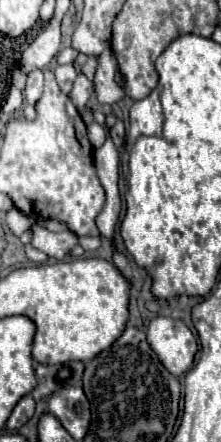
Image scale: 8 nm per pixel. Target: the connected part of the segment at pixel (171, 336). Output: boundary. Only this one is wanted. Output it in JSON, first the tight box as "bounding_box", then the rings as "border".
{"bounding_box":[146,317,198,377],"border":[[[156,317],[150,321],[146,333],[150,347],[172,375],[182,377],[192,367],[198,343],[184,321],[172,317]]]}

